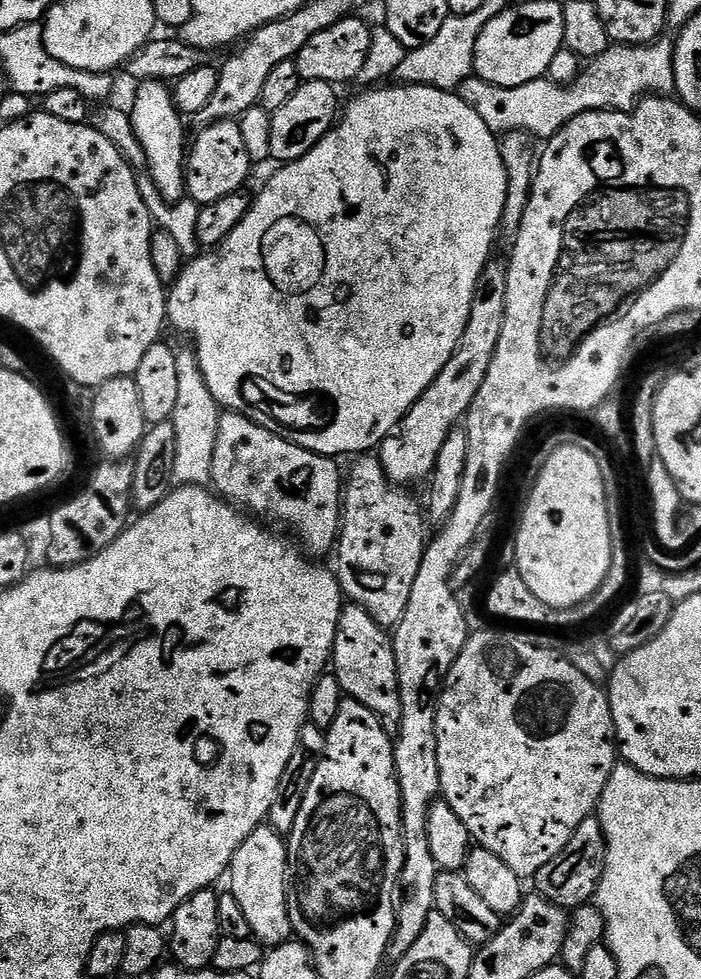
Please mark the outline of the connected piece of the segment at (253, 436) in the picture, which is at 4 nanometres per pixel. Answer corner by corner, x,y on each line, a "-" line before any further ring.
225,411
220,417
210,471
212,480
216,483
215,491
227,503
269,525
281,524
282,527
289,528
297,536
295,539
302,545
305,553
320,558
323,552
331,553
337,547
342,527
342,472
340,476
340,468
336,464
339,463
333,457
320,456
317,452
306,450
250,422
237,412

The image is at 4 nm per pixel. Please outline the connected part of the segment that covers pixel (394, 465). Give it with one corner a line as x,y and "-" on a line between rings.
496,258
489,259
480,275
470,318
466,322
466,330
462,334
458,350
450,358
450,362
446,362
442,374
434,378
422,398
418,398
415,406
404,416
400,427
380,443
378,459
393,484
412,486
408,484
416,484
419,480
427,481
438,462
438,450
442,450
442,442
446,442
453,427
467,417
468,407
486,382
490,362
502,338
502,326
506,322
507,285
507,267
503,263
500,265

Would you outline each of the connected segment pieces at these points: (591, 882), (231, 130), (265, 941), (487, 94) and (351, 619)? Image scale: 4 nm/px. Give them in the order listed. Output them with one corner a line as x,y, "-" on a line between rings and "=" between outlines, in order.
599,819
584,820
570,842
566,842
564,849
546,866
542,866
542,870
536,872
535,891
565,910
585,907
595,897
596,888
604,873
605,858
604,832
600,829
=
218,120
207,125
196,141
191,141
186,156
184,186
187,199
198,205
221,204
241,191
254,168
250,150
242,138
242,130
236,120
=
261,826
238,846
232,859
230,877
232,888
230,895
238,898
238,906
242,906
242,914
246,914
246,922
250,922
253,937
269,949
279,944
287,944
293,939
294,933
288,909
288,846
285,837
267,826
=
664,36
653,45
609,45
602,55
589,61
581,71
575,82
568,85
554,83
549,78
535,79
524,86
500,87
494,83
473,74
462,81
456,89
458,96
480,115
486,126
497,136
505,136
510,132
526,132
535,139
552,139
574,117
586,112
615,111
628,112
633,110
643,96
657,94
666,96
675,91
676,79
674,78
673,54
674,42
671,37
=
345,603
334,638
330,661
331,675
338,678
340,689
349,700
357,700
366,710
380,717
380,724
395,738
400,733
402,698
398,682
398,662
389,629
383,628
362,606

